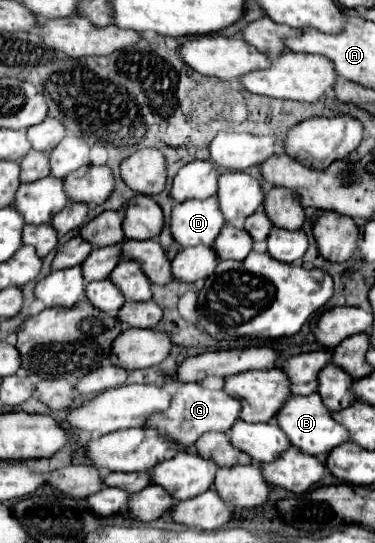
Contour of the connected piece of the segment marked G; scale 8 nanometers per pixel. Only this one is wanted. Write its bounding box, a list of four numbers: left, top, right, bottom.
[148,383,242,451]

